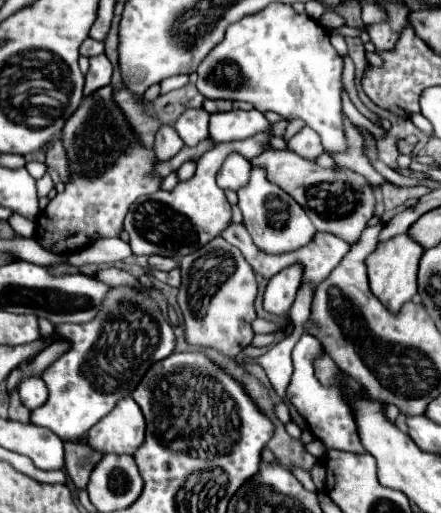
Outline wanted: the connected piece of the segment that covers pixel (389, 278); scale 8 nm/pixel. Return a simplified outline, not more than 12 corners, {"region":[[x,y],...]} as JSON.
{"region":[[399,234],[367,258],[371,292],[391,312],[417,292],[425,248]]}

